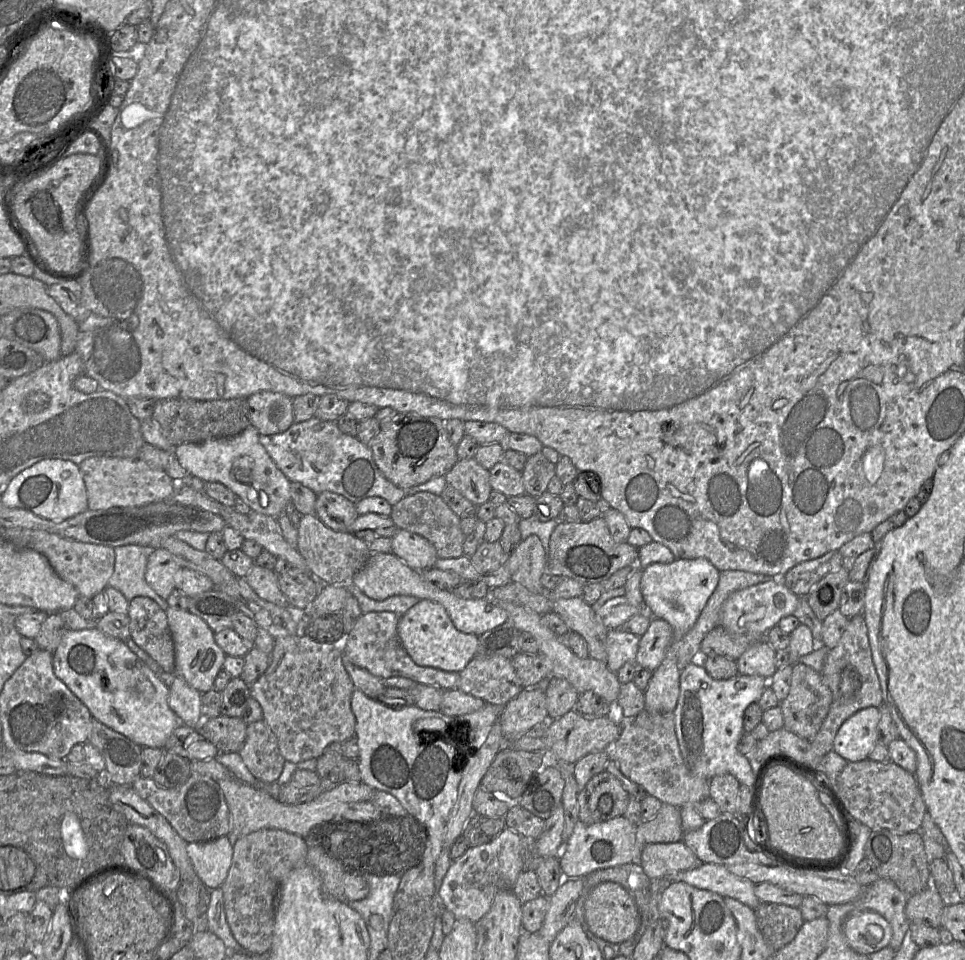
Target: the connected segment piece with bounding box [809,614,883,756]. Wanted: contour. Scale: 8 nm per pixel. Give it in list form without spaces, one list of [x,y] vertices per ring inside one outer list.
[[[862,614],[849,618],[838,644],[829,649],[820,674],[823,683],[831,691],[832,702],[820,730],[809,741],[817,755],[825,756],[833,750],[834,738],[846,719],[861,709],[880,707],[883,703],[879,678],[872,660],[868,629]]]

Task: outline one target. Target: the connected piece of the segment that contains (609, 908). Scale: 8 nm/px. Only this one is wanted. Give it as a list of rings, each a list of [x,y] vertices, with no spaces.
[[[601,883],[590,892],[584,904],[585,919],[589,929],[596,936],[615,944],[629,942],[640,937],[641,917],[637,905],[629,892],[619,883]]]

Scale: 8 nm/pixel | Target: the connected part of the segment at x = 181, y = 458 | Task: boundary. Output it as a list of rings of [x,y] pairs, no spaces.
[[[251,424],[239,435],[209,440],[201,444],[185,443],[174,447],[180,465],[202,482],[219,482],[241,498],[251,510],[277,518],[292,503],[290,482],[259,442],[260,433]]]

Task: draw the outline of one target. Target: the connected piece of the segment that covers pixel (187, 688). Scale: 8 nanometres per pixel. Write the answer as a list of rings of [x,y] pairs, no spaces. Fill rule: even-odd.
[[[177,675],[169,690],[169,707],[171,710],[180,718],[182,724],[198,728],[203,720],[201,712],[202,693]]]

